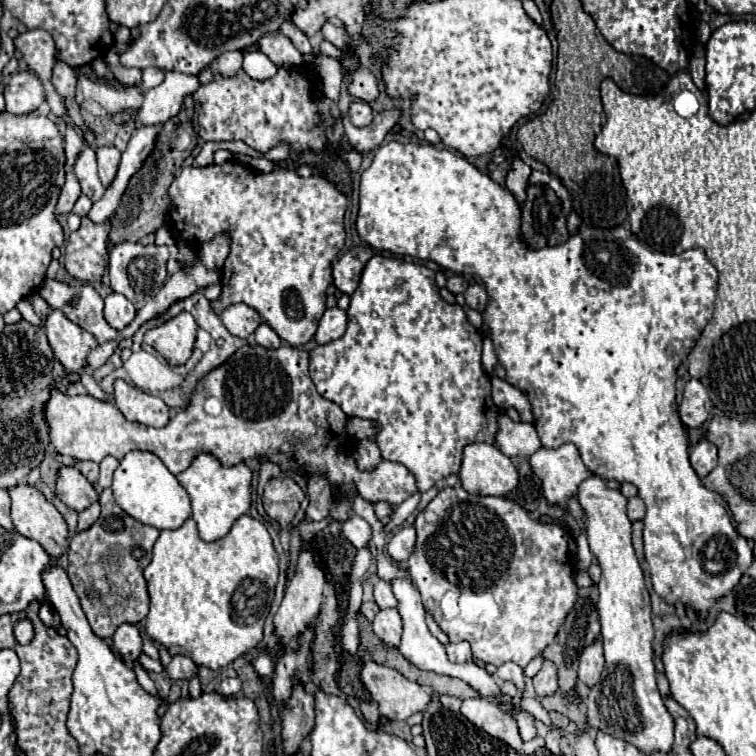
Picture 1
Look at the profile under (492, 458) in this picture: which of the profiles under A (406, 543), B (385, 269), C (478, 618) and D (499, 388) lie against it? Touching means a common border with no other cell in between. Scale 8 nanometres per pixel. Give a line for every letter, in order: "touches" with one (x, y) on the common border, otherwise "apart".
A: apart
B: touches (467, 446)
C: touches (479, 494)
D: apart

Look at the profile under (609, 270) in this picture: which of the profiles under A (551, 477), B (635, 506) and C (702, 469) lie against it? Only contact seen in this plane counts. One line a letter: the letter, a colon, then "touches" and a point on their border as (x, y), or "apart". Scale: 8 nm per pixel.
A: touches (577, 451)
B: touches (644, 505)
C: touches (691, 465)

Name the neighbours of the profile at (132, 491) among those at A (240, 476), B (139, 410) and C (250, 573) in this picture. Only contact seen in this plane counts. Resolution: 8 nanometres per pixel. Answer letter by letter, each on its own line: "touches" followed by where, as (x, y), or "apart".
A: touches (186, 492)
B: apart
C: touches (177, 528)

